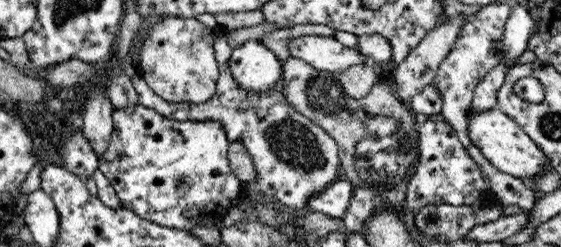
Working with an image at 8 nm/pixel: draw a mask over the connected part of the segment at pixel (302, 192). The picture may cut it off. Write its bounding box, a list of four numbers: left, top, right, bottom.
[131,35,341,228]

